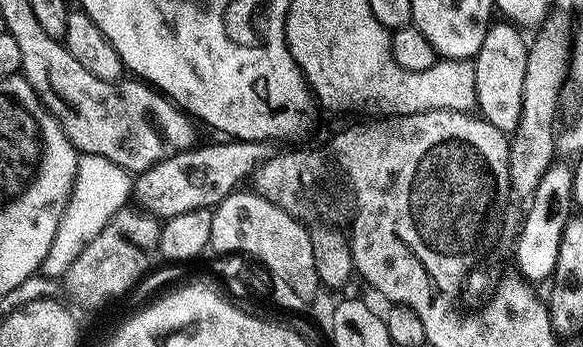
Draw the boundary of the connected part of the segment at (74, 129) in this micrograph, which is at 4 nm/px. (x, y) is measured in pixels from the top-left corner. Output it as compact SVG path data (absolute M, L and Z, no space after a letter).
M67 58L65 66L69 66L65 82L63 84L53 82L53 86L59 90L59 96L53 102L61 104L57 104L51 114L62 124L63 133L71 139L71 145L80 153L100 156L121 166L126 172L138 174L149 170L154 164L160 164L167 156L176 156L178 152L188 151L196 143L194 142L196 125L192 117L152 85L135 78L124 78L118 84L105 82L105 78L89 74L89 70L85 70L85 66L77 62L77 58Z

